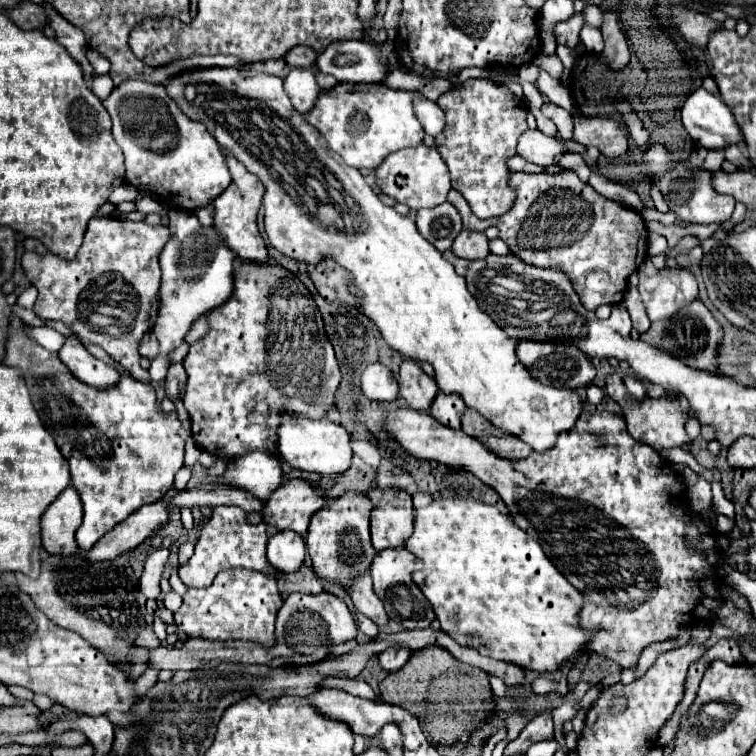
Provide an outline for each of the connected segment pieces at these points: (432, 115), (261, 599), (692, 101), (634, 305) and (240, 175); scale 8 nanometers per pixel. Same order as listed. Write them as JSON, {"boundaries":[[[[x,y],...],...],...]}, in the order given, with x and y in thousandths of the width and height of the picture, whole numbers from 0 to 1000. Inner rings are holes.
{"boundaries":[[[[552,126],[546,131],[546,139],[549,139],[549,152],[552,152],[554,163],[560,165],[562,176],[567,176],[573,181],[581,179],[586,173],[586,168],[589,168],[589,152],[581,144],[581,139],[573,136],[573,134],[567,134],[560,126]]],[[[298,753],[276,779],[250,779],[242,787],[242,803],[231,821],[247,843],[271,843],[276,848],[337,848],[358,856],[364,848],[364,816],[372,806],[366,769],[332,753]],[[332,798],[332,803],[329,803]]],[[[930,115],[909,128],[901,144],[901,160],[917,187],[933,197],[959,197],[983,184],[962,139]]],[[[832,380],[829,388],[827,388],[827,403],[832,409],[832,417],[835,417],[835,427],[837,433],[845,438],[845,440],[853,440],[861,430],[856,414],[853,414],[853,403],[851,398],[845,396],[845,385],[843,380]]],[[[295,197],[295,202],[300,210],[307,239],[303,250],[298,250],[292,255],[292,261],[287,261],[287,266],[282,266],[282,271],[284,271],[284,303],[298,313],[300,324],[316,337],[316,343],[329,345],[329,348],[353,348],[356,332],[353,332],[353,324],[340,303],[340,279],[345,274],[351,247],[340,234],[327,229],[321,224],[321,218],[303,200]]]]}

